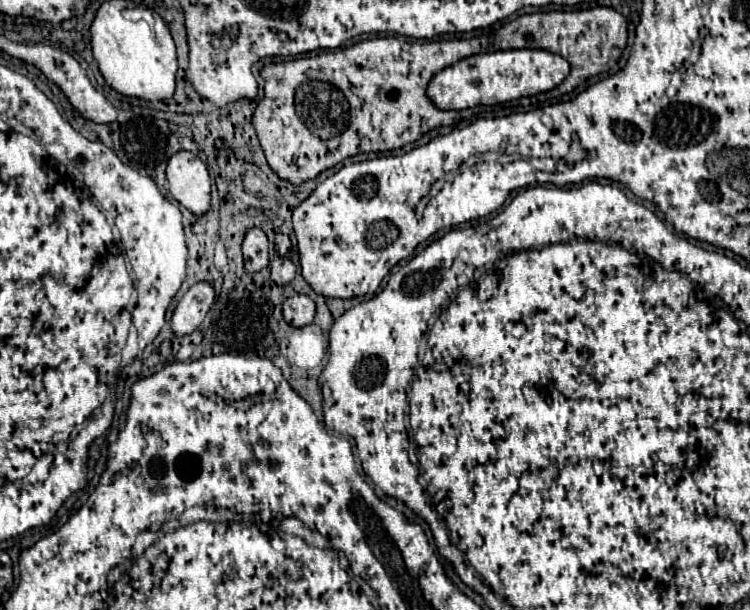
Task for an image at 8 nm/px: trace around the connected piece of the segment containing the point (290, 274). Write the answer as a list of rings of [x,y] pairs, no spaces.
[[[278,255],[270,263],[270,271],[272,271],[272,281],[276,285],[282,285],[282,287],[288,285],[296,275],[294,263],[288,257],[278,257]]]

